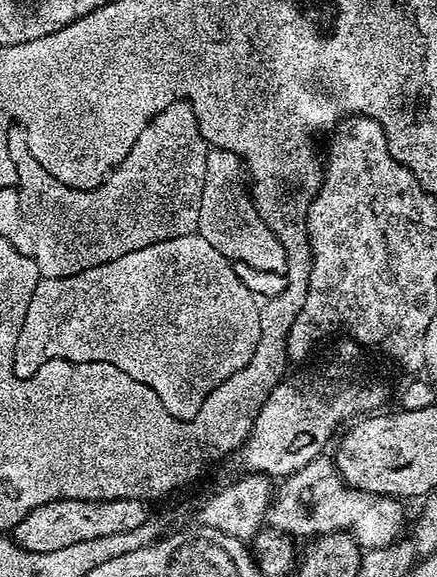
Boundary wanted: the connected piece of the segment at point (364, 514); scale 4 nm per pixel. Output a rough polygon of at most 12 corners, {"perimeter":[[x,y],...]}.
{"perimeter":[[322,455],[280,478],[267,525],[294,539],[404,534],[404,504],[352,489]]}

